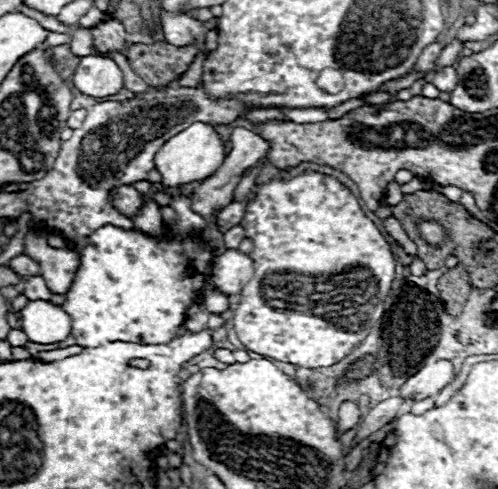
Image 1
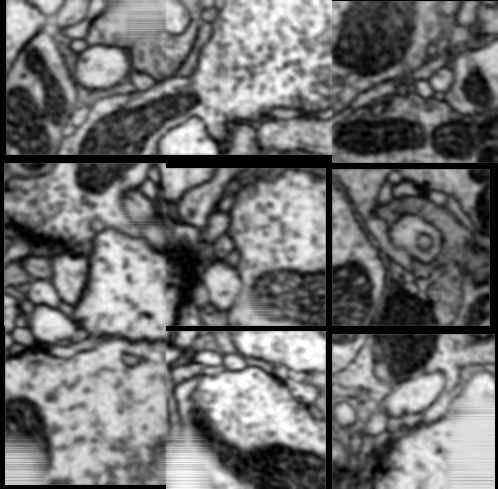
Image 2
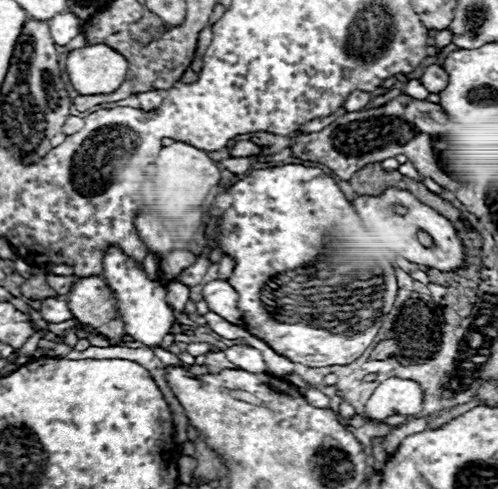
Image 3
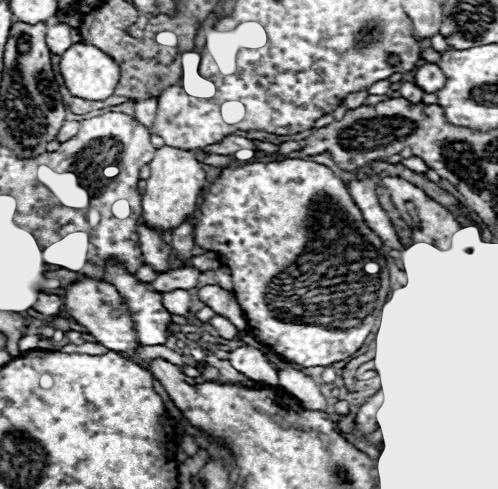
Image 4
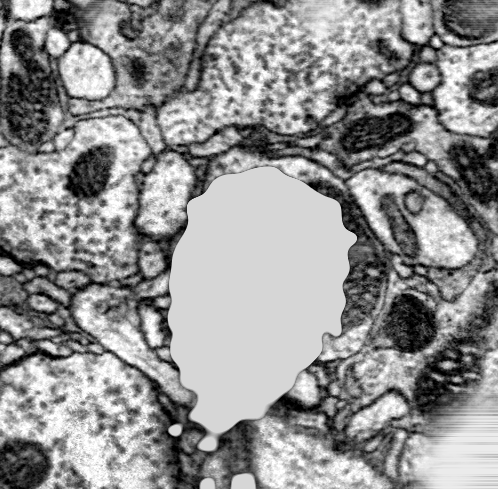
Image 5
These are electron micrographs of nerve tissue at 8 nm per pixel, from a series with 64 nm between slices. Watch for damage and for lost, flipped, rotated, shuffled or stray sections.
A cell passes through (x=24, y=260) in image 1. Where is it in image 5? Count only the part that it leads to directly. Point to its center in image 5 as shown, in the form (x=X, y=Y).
(x=69, y=280)

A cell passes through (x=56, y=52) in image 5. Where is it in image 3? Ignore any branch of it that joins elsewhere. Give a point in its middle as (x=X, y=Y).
(x=64, y=27)

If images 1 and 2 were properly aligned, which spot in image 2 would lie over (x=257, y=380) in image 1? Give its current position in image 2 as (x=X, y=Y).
(x=251, y=385)

